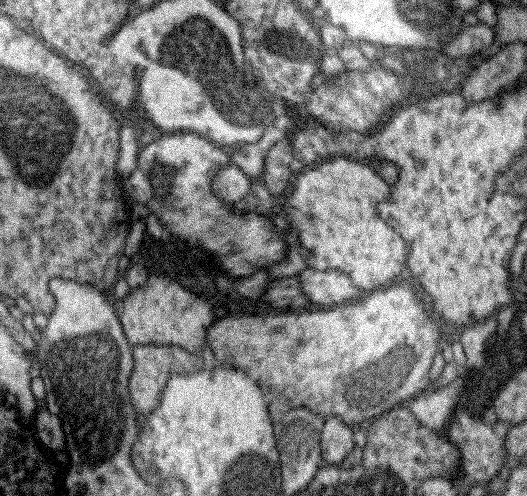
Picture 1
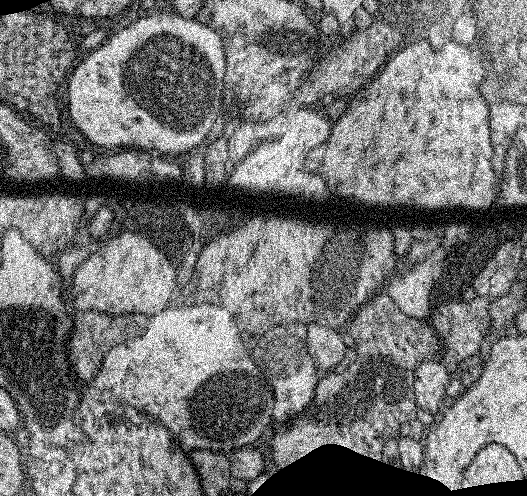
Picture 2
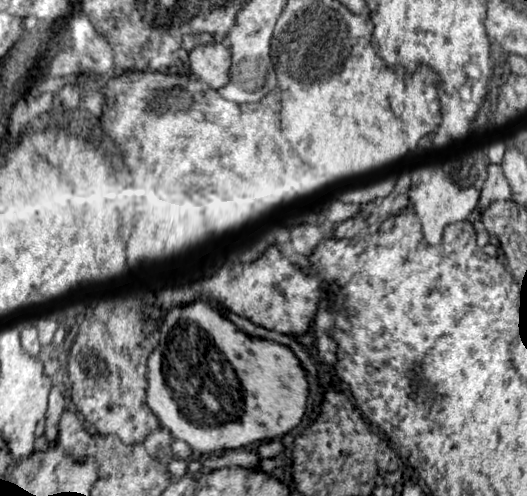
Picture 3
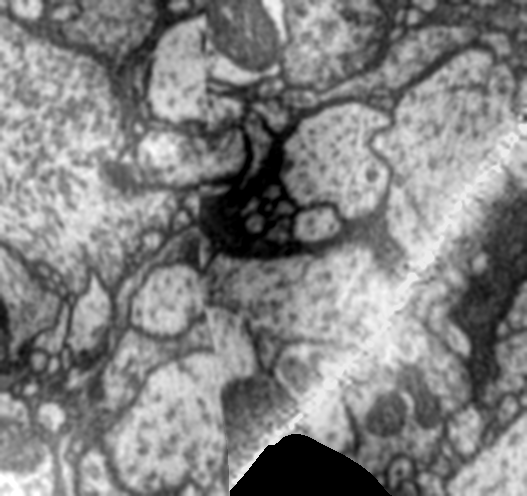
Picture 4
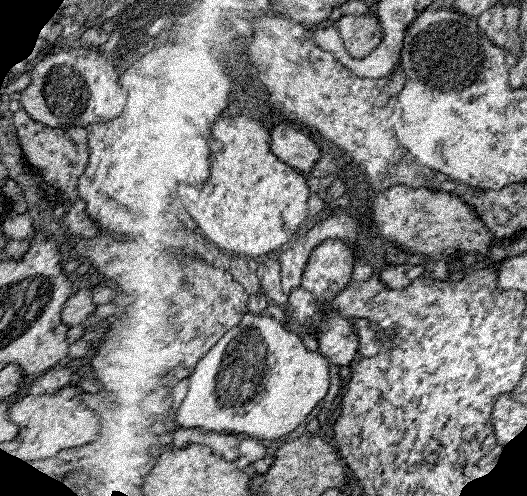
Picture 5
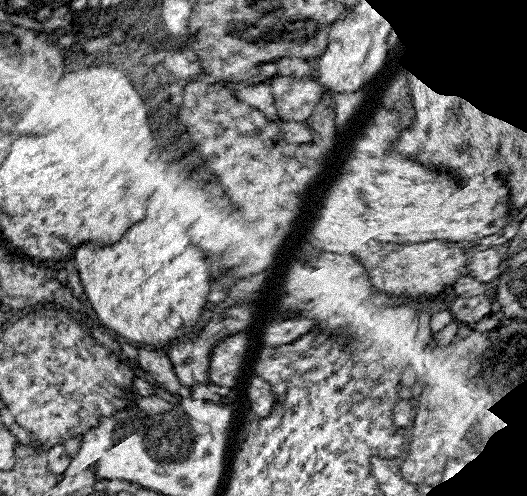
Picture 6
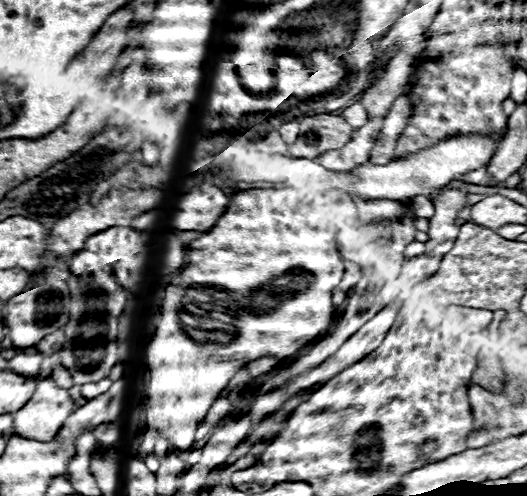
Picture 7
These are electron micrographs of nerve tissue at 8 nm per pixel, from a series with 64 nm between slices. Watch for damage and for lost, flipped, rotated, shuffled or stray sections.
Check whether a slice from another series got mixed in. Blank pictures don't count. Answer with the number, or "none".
7

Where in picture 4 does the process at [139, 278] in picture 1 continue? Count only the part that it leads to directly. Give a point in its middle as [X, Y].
[153, 240]

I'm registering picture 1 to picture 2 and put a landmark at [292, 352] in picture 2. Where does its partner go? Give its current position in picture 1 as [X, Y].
[307, 436]

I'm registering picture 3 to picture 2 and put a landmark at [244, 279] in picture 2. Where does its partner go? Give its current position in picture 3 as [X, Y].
[262, 153]

